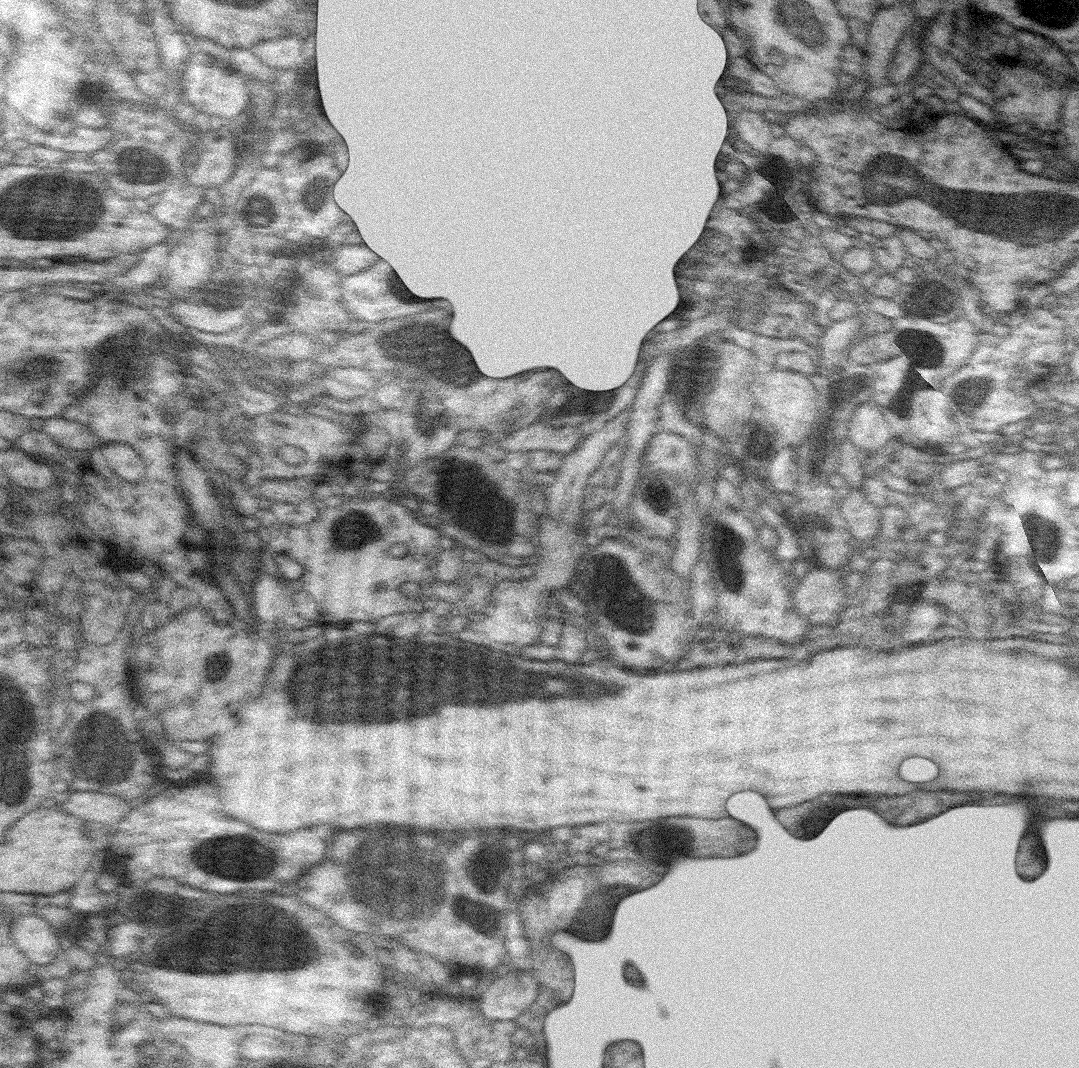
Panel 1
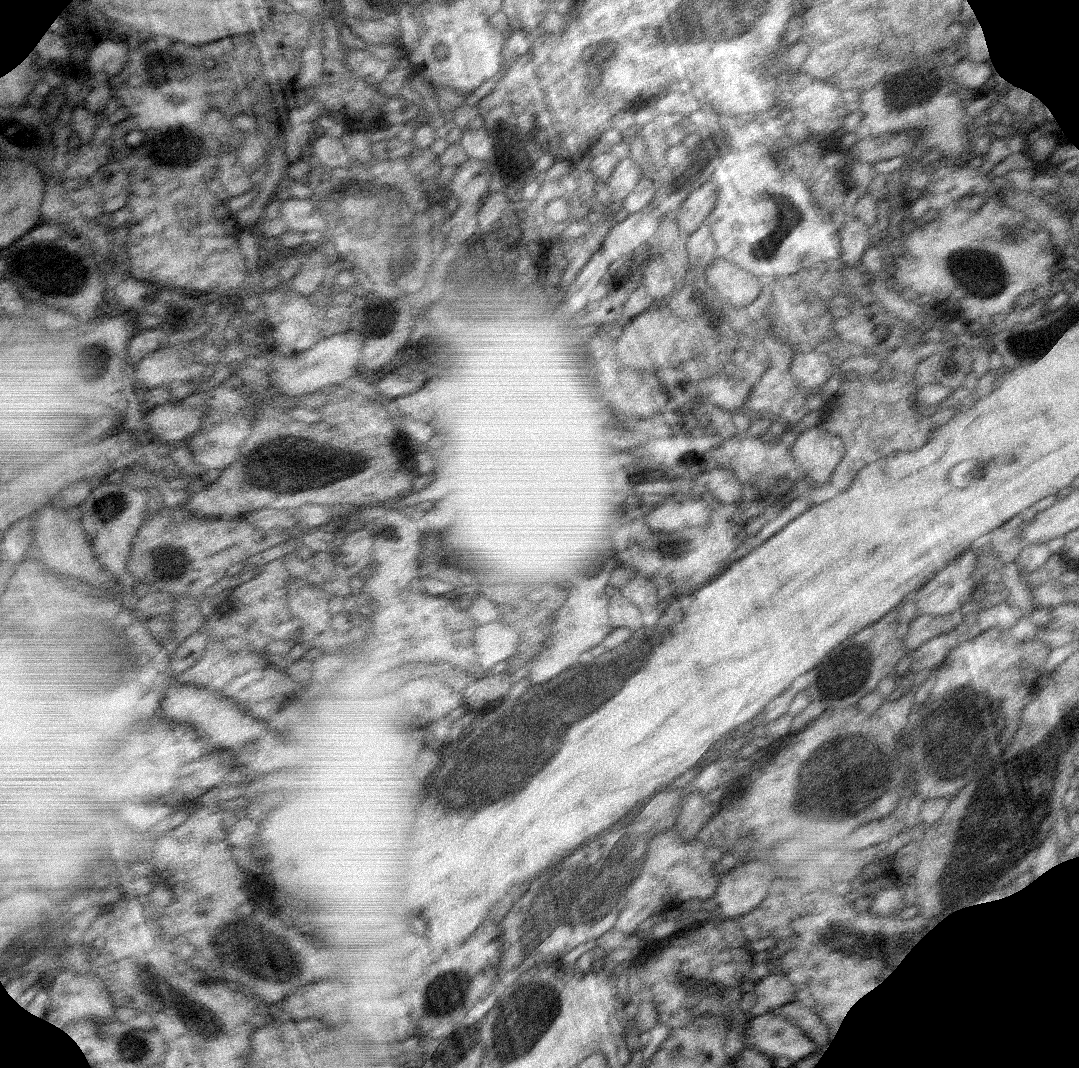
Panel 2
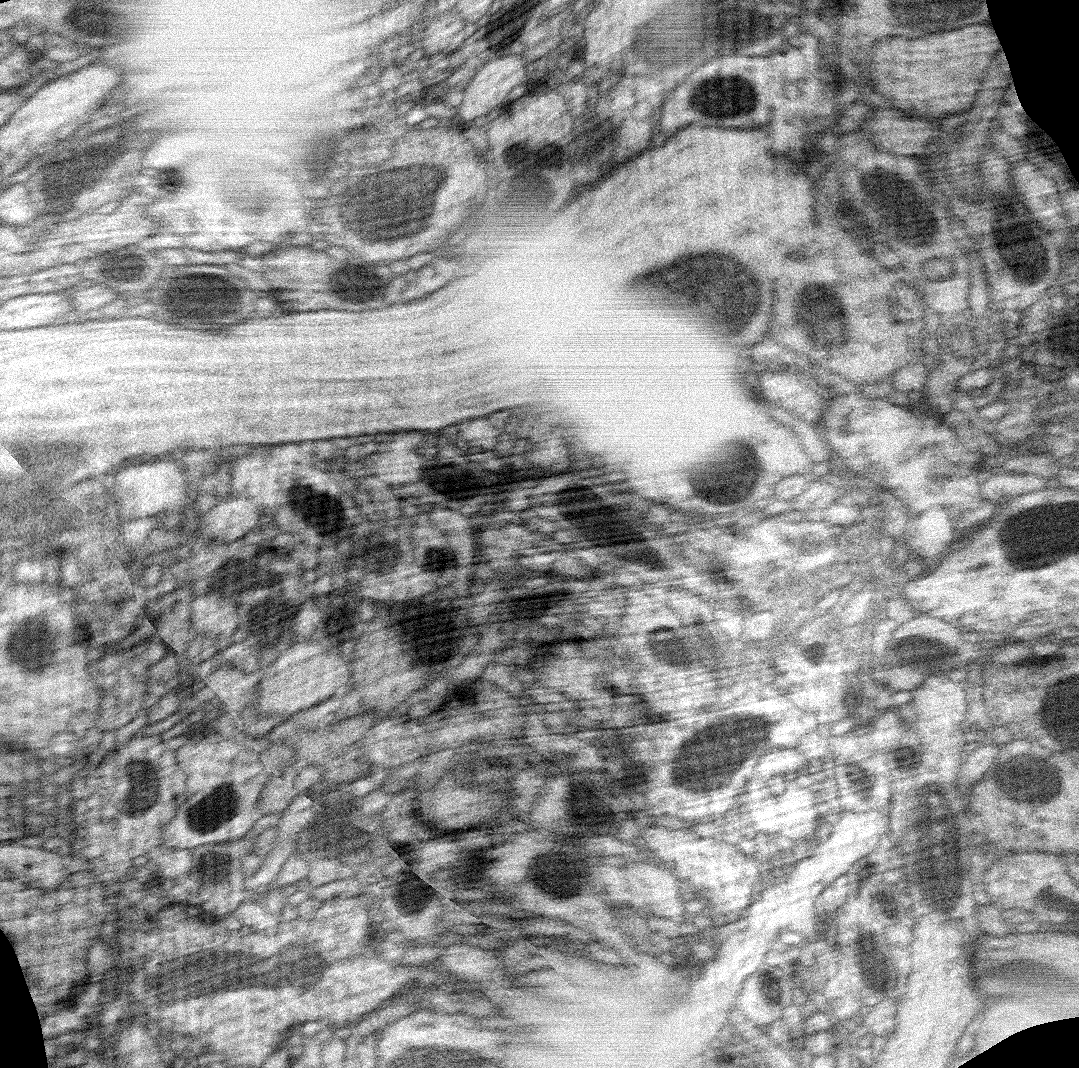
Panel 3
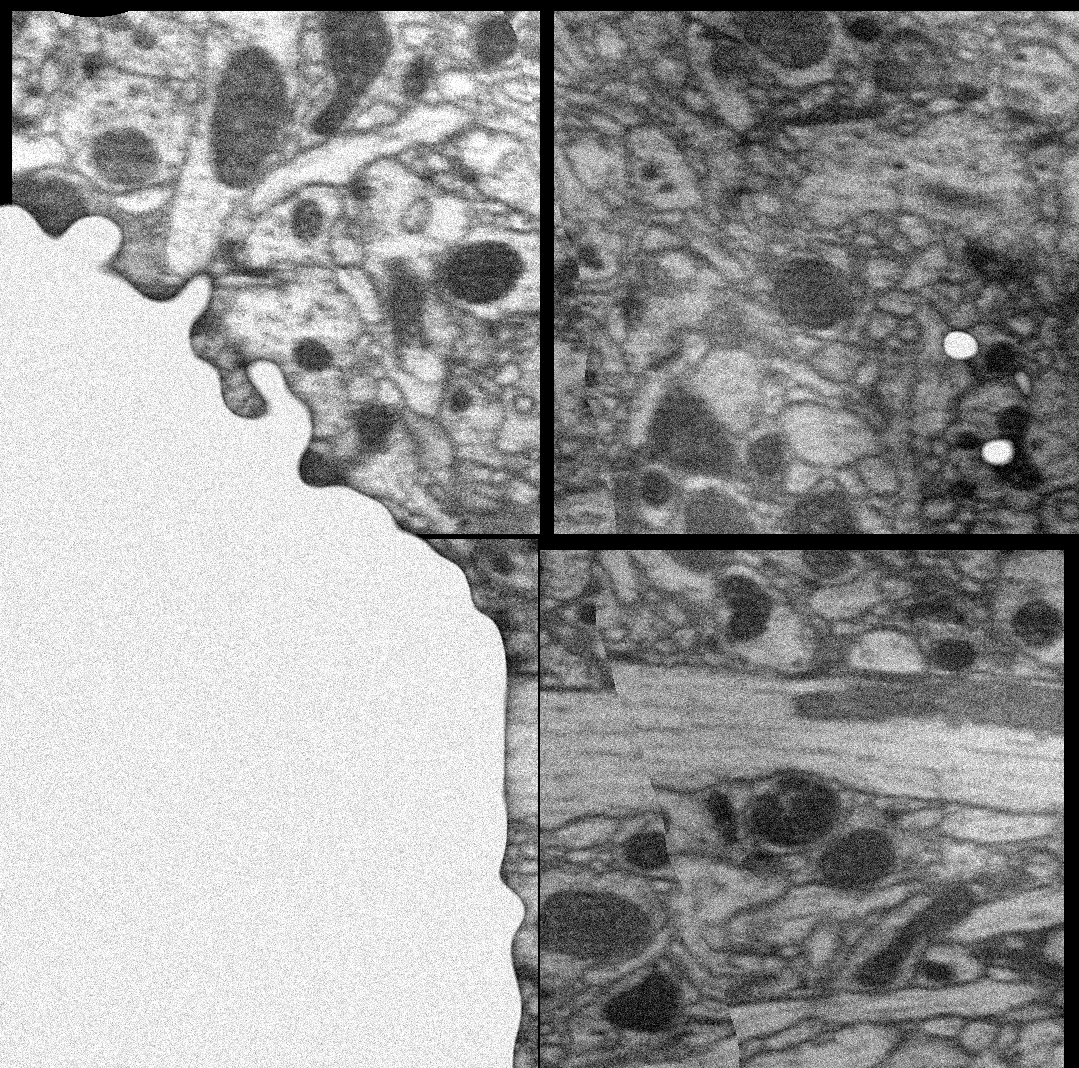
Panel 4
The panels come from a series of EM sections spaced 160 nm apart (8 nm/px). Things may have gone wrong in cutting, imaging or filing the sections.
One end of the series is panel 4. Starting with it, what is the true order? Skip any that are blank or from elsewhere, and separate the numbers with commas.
4, 3, 1, 2

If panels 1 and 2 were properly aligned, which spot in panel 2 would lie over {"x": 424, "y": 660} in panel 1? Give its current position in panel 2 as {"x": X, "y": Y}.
{"x": 528, "y": 714}

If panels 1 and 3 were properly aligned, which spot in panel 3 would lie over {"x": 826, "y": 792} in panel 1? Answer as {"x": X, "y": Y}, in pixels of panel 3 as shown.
{"x": 204, "y": 322}

